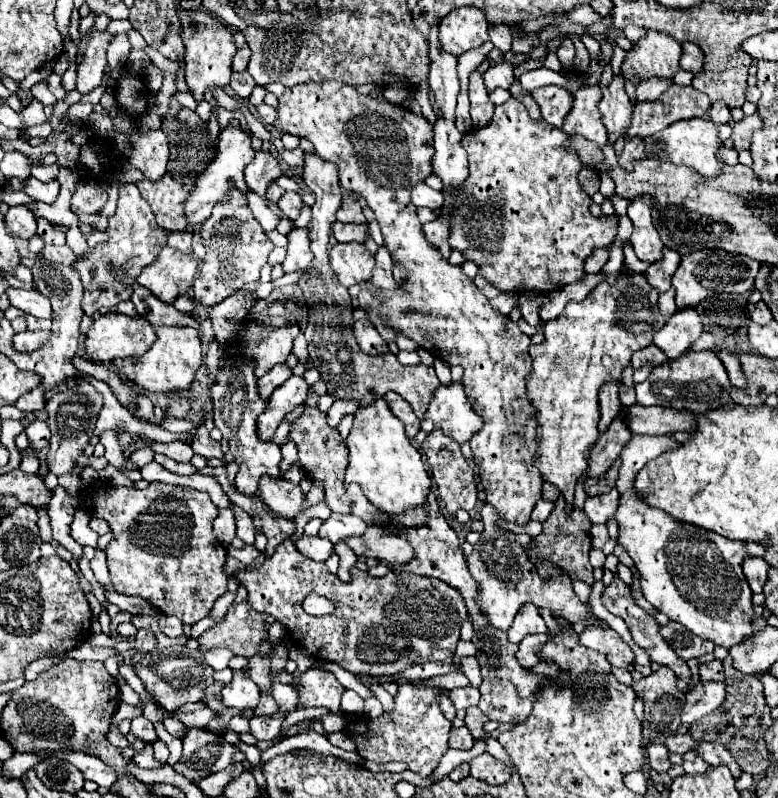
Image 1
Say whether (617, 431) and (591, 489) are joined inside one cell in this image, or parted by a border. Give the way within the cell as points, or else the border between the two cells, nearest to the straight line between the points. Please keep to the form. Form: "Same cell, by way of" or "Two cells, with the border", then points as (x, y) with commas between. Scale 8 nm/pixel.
Two cells, with the border (587, 478), (605, 477), (606, 472), (610, 471), (614, 467), (614, 464), (619, 462)

